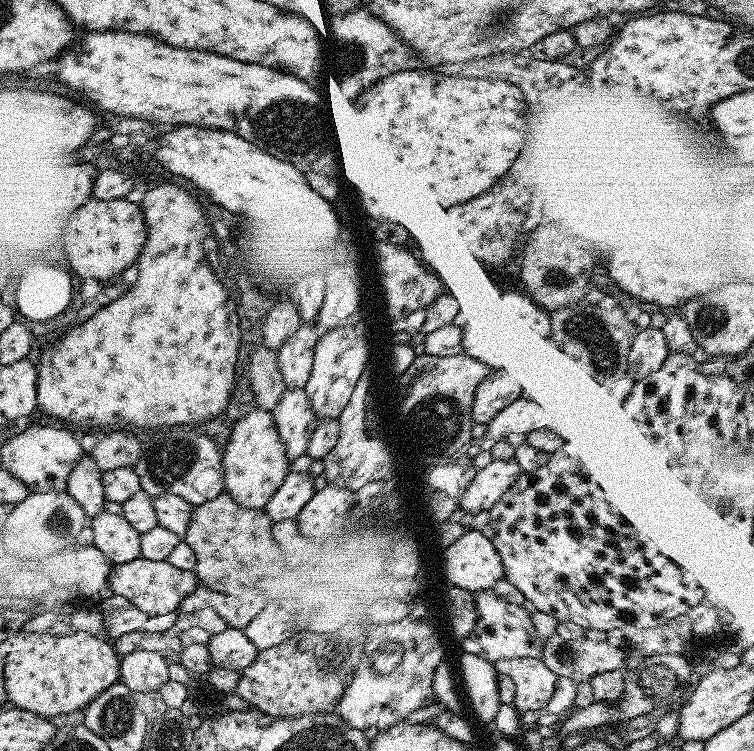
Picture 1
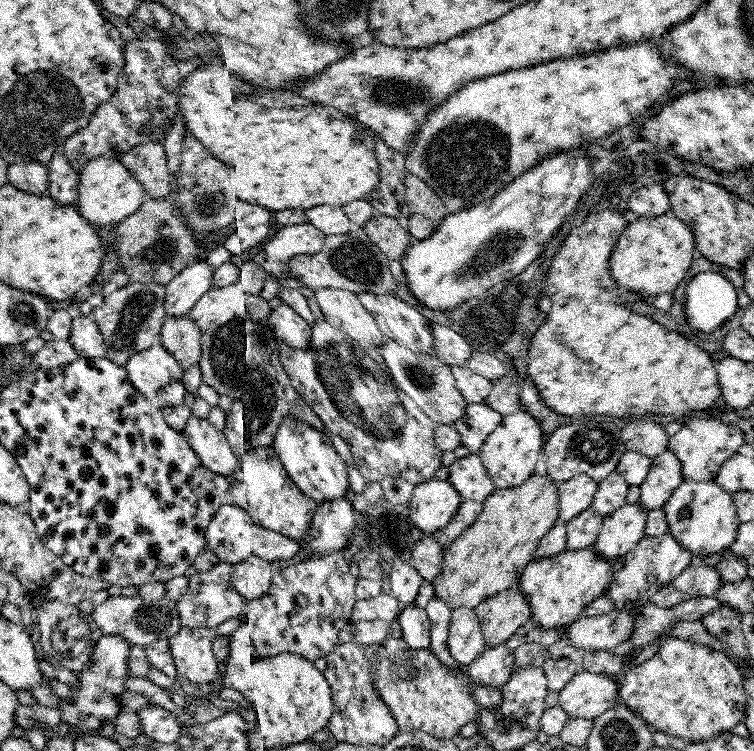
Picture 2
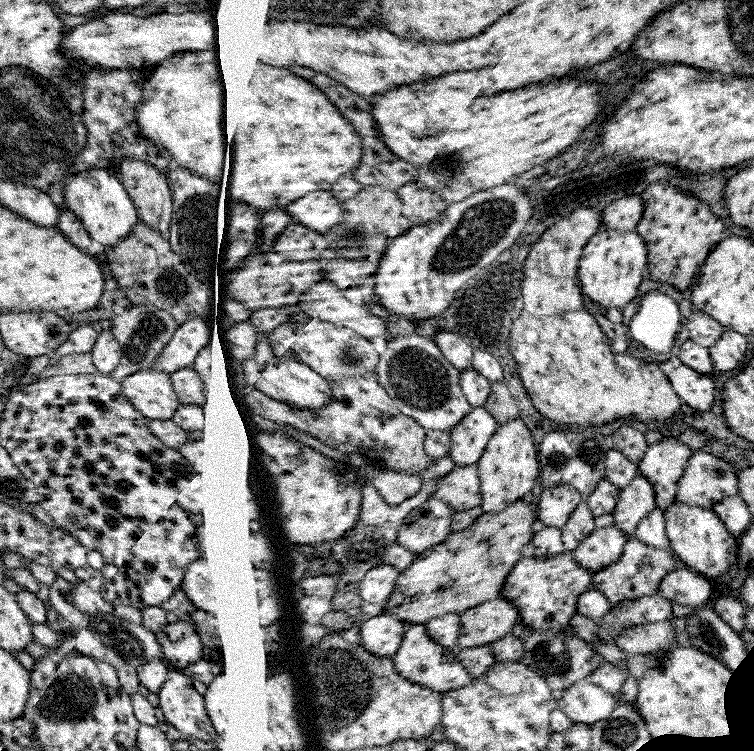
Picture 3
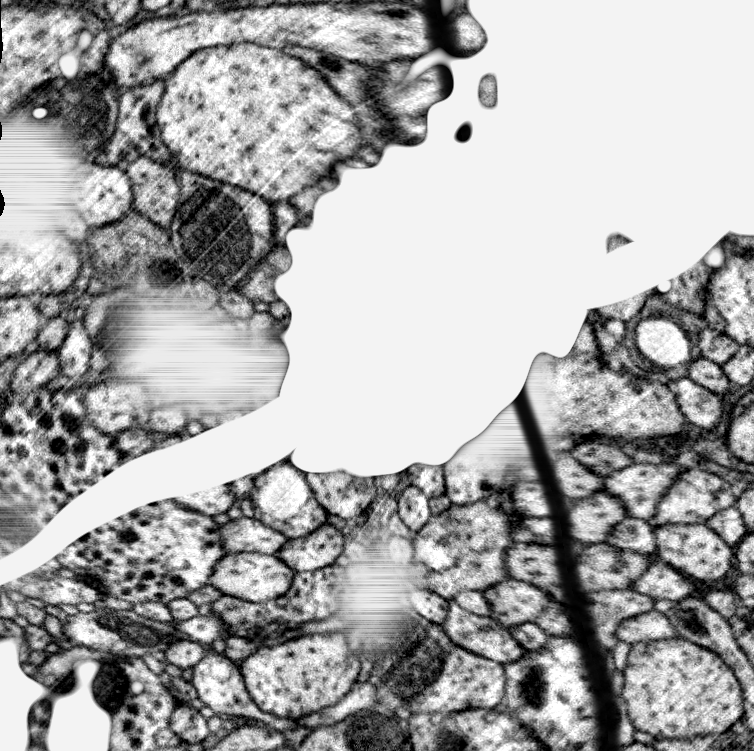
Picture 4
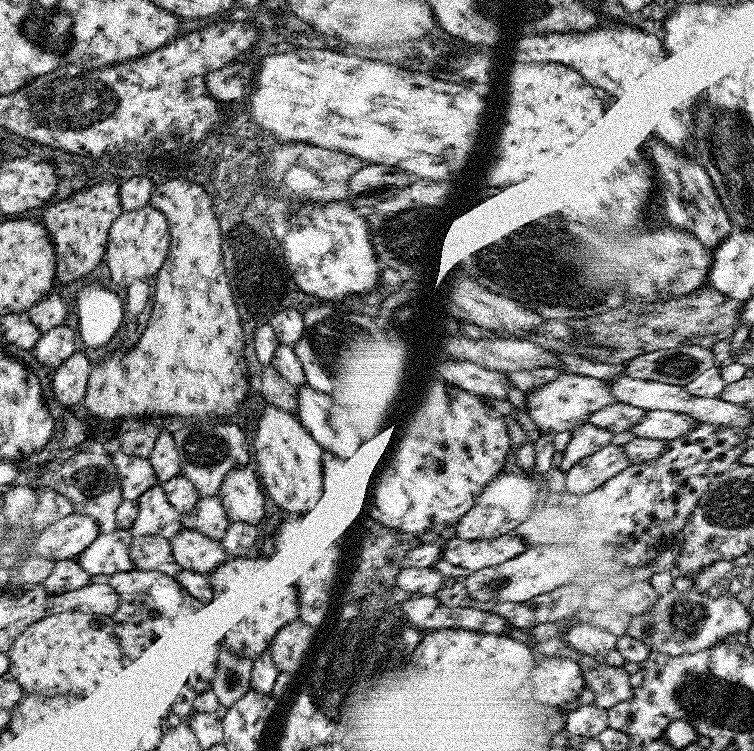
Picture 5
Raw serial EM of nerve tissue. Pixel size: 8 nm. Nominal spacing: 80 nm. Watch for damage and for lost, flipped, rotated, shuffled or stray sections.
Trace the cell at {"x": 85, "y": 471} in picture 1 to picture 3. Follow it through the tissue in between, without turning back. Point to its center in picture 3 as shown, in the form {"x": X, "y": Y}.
{"x": 637, "y": 499}

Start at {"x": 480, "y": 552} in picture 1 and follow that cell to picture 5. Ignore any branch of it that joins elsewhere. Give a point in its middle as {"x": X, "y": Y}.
{"x": 532, "y": 573}

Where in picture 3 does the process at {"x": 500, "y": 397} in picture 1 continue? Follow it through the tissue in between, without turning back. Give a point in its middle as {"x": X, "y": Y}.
{"x": 187, "y": 384}

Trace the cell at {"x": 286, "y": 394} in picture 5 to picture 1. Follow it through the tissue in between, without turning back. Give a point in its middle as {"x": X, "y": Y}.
{"x": 268, "y": 389}

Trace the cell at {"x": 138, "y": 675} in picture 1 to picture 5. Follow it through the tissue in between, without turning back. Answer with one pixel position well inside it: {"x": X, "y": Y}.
{"x": 206, "y": 729}

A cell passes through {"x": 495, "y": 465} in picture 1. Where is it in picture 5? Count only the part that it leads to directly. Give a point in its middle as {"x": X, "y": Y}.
{"x": 593, "y": 470}

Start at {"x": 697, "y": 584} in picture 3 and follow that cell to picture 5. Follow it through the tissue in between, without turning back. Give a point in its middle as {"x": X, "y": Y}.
{"x": 107, "y": 556}

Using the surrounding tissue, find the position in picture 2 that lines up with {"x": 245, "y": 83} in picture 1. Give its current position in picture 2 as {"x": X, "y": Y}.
{"x": 526, "y": 94}

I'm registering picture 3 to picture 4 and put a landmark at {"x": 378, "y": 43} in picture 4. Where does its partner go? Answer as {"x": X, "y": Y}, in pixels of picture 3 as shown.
{"x": 361, "y": 67}

